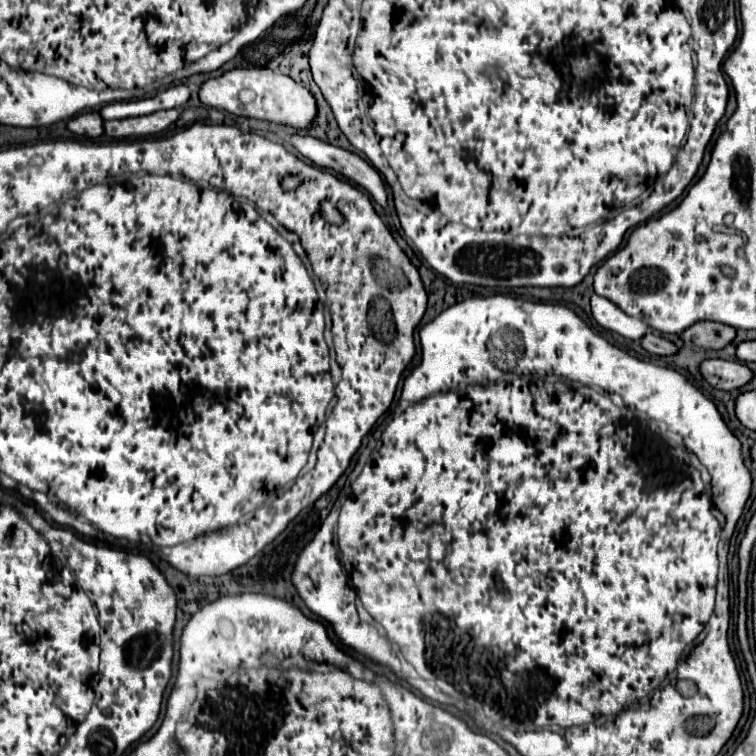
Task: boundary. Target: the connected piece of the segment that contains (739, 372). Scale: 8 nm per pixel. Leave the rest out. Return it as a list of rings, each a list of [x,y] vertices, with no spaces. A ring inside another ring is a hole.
[[[704,360],[700,364],[700,374],[710,386],[718,390],[740,388],[752,378],[752,372],[744,364],[728,360]]]

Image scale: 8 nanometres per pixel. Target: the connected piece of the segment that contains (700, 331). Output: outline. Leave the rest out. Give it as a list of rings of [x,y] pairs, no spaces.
[[[706,320],[682,332],[682,340],[688,340],[704,350],[720,350],[728,346],[734,340],[734,336],[736,336],[736,330],[732,326],[726,326],[720,322],[706,322]]]

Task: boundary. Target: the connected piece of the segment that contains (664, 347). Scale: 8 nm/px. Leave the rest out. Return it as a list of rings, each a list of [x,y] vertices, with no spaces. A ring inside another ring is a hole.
[[[648,332],[648,334],[640,340],[640,346],[642,346],[644,350],[648,350],[650,354],[658,354],[658,356],[670,356],[670,354],[676,352],[676,346],[674,346],[670,340],[662,338],[658,332]]]

